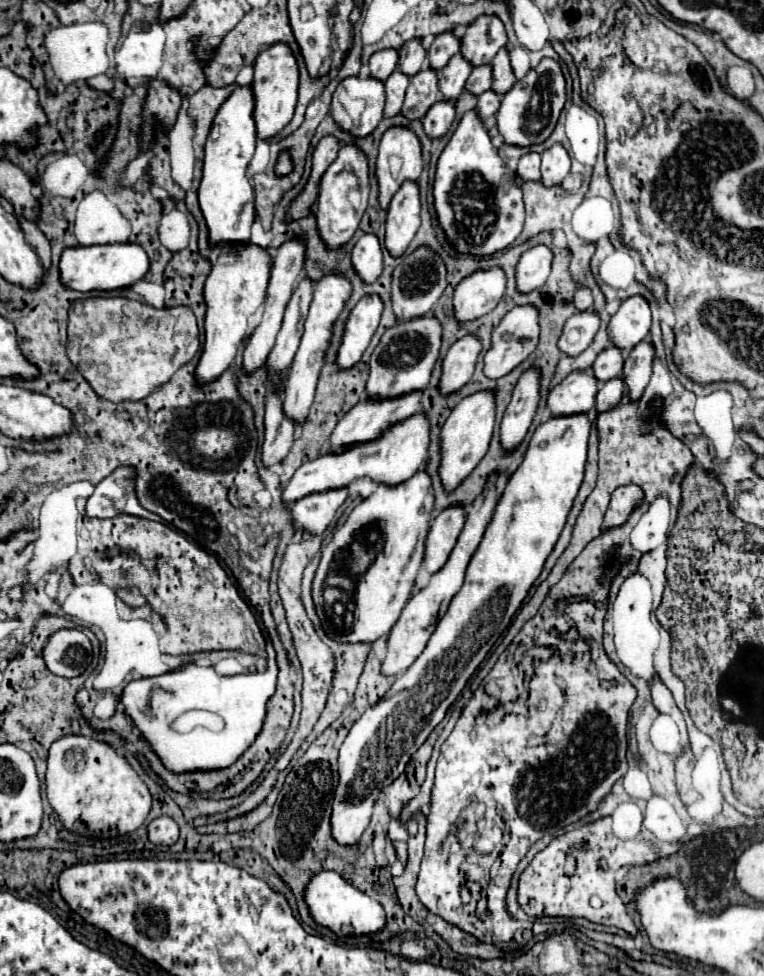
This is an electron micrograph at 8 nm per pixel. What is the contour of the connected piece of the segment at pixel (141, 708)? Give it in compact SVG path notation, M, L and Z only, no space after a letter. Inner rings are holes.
M269 651L265 671L223 677L211 665L201 667L197 663L185 663L179 669L157 677L131 681L123 689L121 703L125 705L125 713L133 719L135 727L151 743L151 747L155 749L155 753L161 757L163 765L169 771L175 773L211 771L229 767L253 743L263 725L265 703L275 693L275 681L277 681L277 665L273 651ZM157 687L175 695L172 703L180 703L180 719L187 722L188 732L173 729L171 715L167 715L167 721L159 721L153 715L149 701L153 689Z

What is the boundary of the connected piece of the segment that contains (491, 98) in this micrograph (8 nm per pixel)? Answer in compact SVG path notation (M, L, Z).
M485 91L483 95L477 97L477 107L475 107L475 111L477 111L479 119L483 119L483 121L489 119L491 115L497 113L497 109L499 109L499 95L497 95L497 93Z

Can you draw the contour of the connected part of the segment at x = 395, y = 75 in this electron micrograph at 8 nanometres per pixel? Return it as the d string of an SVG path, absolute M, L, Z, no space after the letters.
M393 71L389 79L385 81L385 109L383 117L395 117L403 105L405 99L405 89L409 85L409 77L403 75L401 71Z

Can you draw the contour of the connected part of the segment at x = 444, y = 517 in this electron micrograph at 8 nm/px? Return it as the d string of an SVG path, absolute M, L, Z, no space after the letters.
M449 507L435 515L431 529L425 539L425 559L423 565L429 573L437 573L449 559L457 537L465 523L465 511L461 507Z

